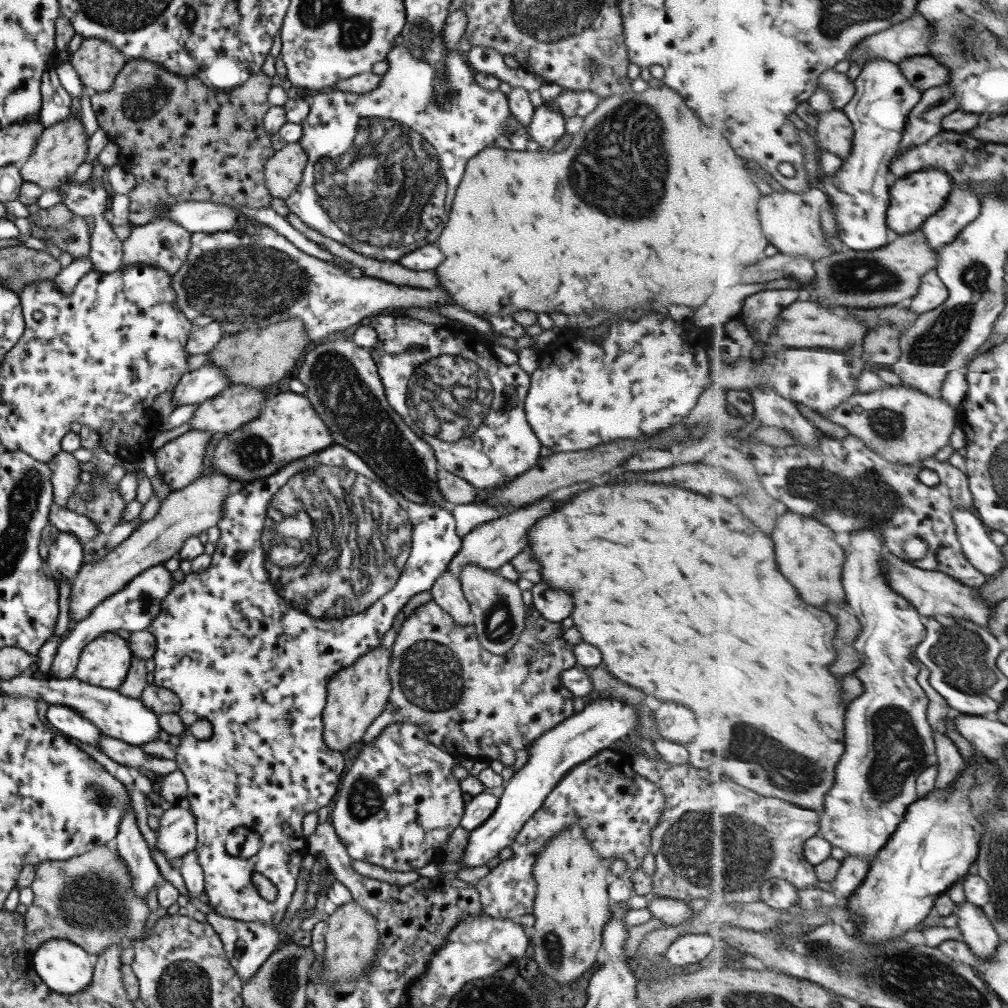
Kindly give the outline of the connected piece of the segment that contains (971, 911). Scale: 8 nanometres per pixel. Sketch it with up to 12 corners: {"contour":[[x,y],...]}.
{"contour":[[966,900],[955,910],[962,940],[984,960],[1001,937],[983,908]]}

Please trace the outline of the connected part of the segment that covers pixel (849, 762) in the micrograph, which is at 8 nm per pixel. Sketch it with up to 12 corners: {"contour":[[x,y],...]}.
{"contour":[[849,534],[863,626],[847,750],[822,837],[869,864],[939,762],[911,655],[927,635],[889,584],[885,536]]}

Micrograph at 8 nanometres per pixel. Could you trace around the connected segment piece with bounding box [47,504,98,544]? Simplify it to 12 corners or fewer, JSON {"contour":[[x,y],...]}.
{"contour":[[51,504],[47,524],[85,544],[97,536],[93,519]]}

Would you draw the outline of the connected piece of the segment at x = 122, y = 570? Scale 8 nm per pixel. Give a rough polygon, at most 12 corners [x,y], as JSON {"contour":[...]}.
{"contour":[[211,473],[157,513],[70,581],[83,620],[135,576],[217,526],[237,480]]}

